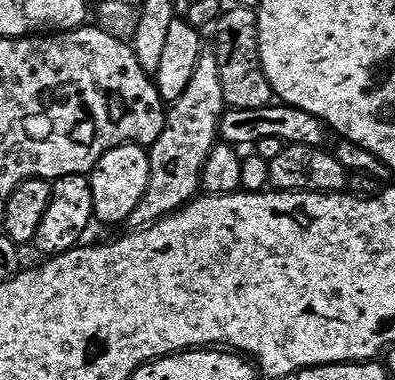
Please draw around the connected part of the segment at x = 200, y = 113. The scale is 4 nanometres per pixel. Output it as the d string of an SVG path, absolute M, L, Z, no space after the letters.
M200 63L193 69L183 92L170 101L164 127L148 147L148 186L132 217L132 221L138 225L151 224L166 214L181 209L193 200L200 189L201 173L210 151L216 145L220 117L225 110L225 97L219 84L217 69L212 63L205 63Z

